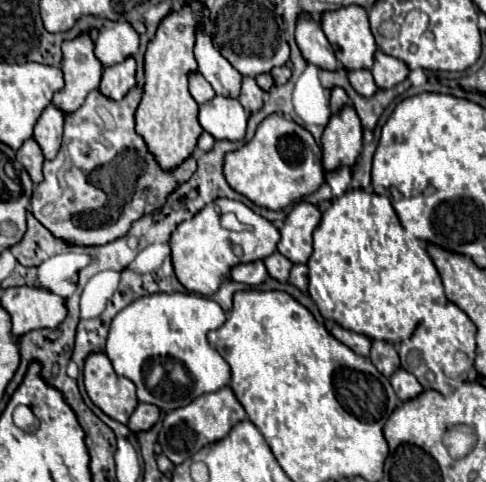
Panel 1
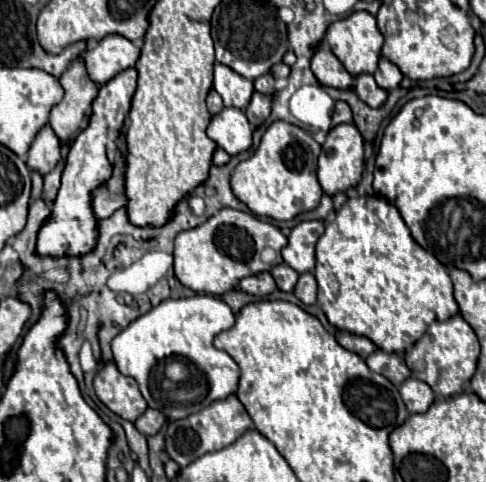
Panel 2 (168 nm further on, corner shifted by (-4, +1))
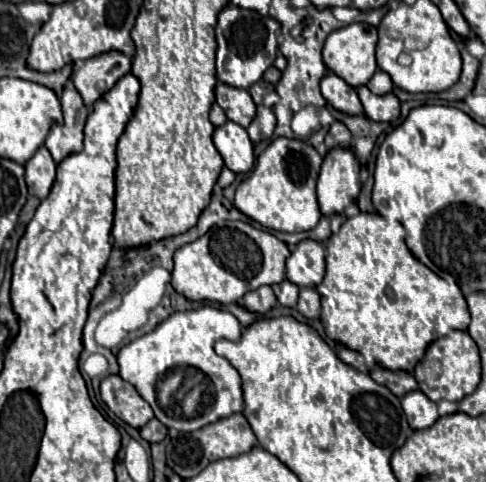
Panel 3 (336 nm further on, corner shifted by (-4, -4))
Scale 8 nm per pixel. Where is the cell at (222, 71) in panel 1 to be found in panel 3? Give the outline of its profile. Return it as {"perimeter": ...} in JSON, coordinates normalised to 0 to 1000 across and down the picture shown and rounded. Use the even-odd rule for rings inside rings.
{"perimeter":[[[449,170],[449,178],[444,178],[444,212],[465,232],[469,249],[494,257],[498,266],[510,266],[510,257],[527,241],[527,216],[514,203],[510,187],[477,183],[469,174]]]}

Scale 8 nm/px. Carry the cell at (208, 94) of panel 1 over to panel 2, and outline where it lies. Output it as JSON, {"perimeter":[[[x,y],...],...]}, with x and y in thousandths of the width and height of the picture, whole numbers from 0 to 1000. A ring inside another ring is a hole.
{"perimeter":[[[432,185],[432,189],[428,189],[424,218],[428,218],[428,230],[432,230],[436,239],[453,234],[453,230],[457,230],[457,222],[461,222],[461,214],[457,214],[457,201],[453,201],[453,197],[449,197],[440,185]]]}

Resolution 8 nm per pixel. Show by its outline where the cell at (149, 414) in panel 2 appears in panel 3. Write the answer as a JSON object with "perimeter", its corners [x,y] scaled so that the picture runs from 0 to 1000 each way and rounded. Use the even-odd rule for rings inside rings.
{"perimeter":[[[313,867],[296,888],[288,888],[288,905],[300,917],[309,917],[309,921],[333,917],[342,909],[342,900],[346,900],[346,888],[329,871],[321,871],[321,867]]]}

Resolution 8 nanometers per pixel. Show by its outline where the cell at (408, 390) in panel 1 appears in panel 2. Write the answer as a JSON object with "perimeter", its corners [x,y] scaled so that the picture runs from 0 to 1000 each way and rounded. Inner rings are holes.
{"perimeter":[[[840,782],[840,790],[831,790],[819,807],[844,857],[872,857],[893,832],[893,811],[856,782]]]}

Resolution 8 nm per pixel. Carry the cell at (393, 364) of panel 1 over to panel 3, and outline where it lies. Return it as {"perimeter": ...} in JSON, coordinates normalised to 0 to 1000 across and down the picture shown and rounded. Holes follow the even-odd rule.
{"perimeter":[[[774,759],[761,780],[786,797],[786,801],[798,801],[798,809],[807,809],[807,817],[815,817],[819,826],[827,826],[831,817],[848,813],[860,805],[860,793],[852,788],[848,776],[840,772],[807,772],[807,768],[794,768],[794,763],[782,763]]]}

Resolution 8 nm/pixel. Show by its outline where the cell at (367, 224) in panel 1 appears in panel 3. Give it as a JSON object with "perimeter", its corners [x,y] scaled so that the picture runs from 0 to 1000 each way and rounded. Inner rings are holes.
{"perimeter":[[[782,444],[724,448],[704,465],[695,485],[679,490],[671,502],[671,573],[650,602],[663,618],[658,664],[671,676],[671,697],[720,726],[745,730],[745,722],[761,722],[770,747],[807,772],[827,768],[848,776],[852,759],[868,747],[877,722],[893,705],[934,685],[959,685],[967,672],[963,631],[938,579],[924,568],[893,568],[860,544],[831,506],[827,465],[798,461]]]}

